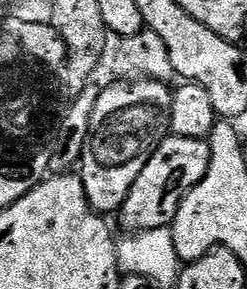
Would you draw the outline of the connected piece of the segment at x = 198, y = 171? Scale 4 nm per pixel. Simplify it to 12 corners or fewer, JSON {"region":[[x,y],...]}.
{"region":[[168,136],[119,211],[128,233],[170,227],[208,174],[206,138]]}

